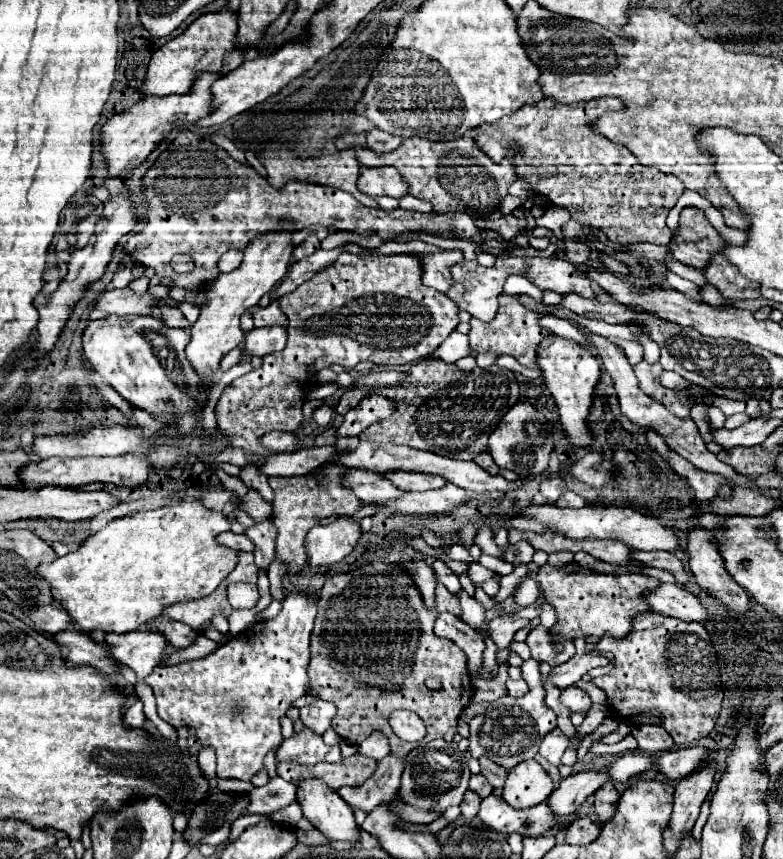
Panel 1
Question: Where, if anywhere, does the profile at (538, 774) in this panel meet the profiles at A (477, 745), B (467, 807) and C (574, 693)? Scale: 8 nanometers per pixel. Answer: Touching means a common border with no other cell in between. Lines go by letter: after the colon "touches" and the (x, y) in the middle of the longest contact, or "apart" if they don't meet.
A: touches (521, 761)
B: apart
C: apart

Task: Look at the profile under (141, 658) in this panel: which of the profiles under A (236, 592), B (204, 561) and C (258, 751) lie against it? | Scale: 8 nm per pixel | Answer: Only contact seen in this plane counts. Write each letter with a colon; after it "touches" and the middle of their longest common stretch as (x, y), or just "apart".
A: apart
B: touches (125, 632)
C: touches (151, 670)

